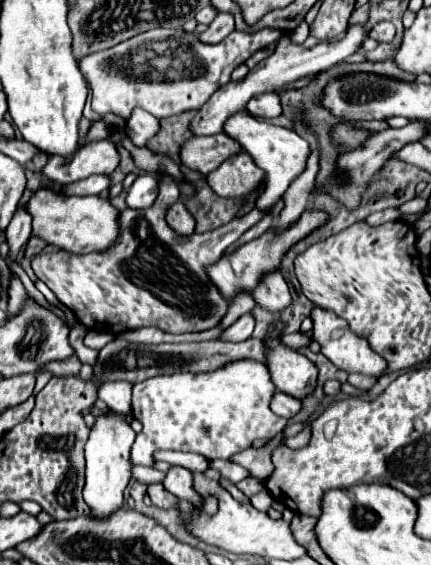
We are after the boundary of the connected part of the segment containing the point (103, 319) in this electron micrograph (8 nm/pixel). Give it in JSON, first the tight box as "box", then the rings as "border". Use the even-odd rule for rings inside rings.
{"box":[31,171,283,333],"border":[[[157,171],[159,175],[159,195],[155,203],[147,209],[125,209],[121,211],[121,237],[119,241],[101,253],[89,253],[89,255],[73,255],[69,251],[55,251],[55,253],[41,253],[31,261],[31,267],[35,275],[57,295],[57,299],[67,305],[79,323],[83,323],[87,329],[93,331],[107,331],[107,333],[123,333],[129,329],[139,329],[139,327],[159,327],[169,333],[185,333],[185,331],[203,331],[215,327],[221,317],[225,315],[229,303],[219,295],[215,285],[209,283],[205,275],[205,267],[215,263],[223,251],[233,245],[247,229],[257,225],[265,215],[277,215],[283,211],[283,197],[269,209],[261,211],[253,207],[249,213],[235,217],[235,221],[213,229],[205,235],[189,235],[183,237],[175,233],[167,221],[165,213],[167,209],[179,199],[179,189],[173,181],[171,175]]]}

